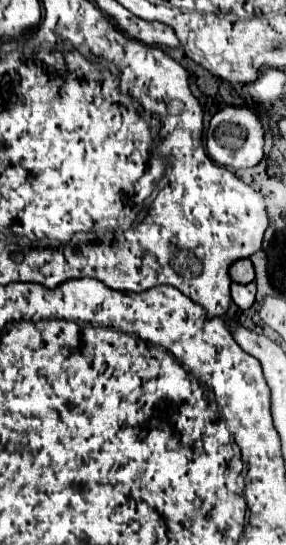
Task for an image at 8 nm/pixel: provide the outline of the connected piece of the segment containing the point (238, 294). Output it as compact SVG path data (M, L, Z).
M232 283L232 301L242 309L250 309L256 301L256 283L248 283L248 285L238 285Z

